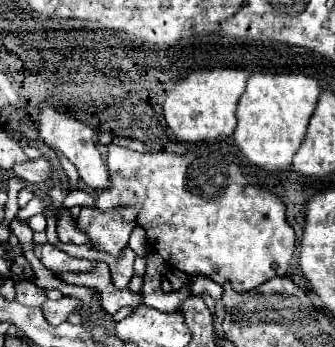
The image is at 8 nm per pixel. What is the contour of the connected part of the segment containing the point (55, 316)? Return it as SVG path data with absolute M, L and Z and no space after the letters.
M62 296L60 300L46 300L40 310L44 314L44 318L52 324L52 326L58 326L62 322L68 320L68 316L80 308L80 300L76 298L70 298L70 296Z

